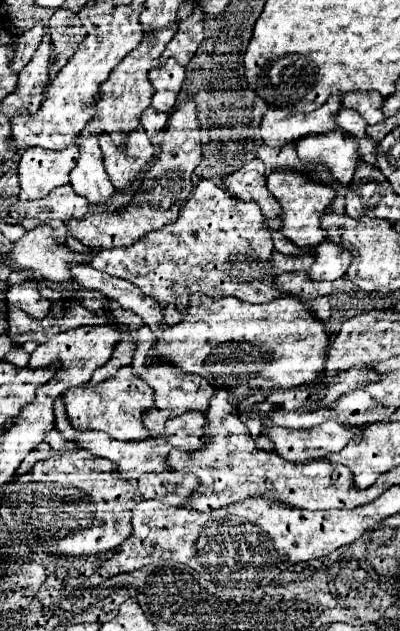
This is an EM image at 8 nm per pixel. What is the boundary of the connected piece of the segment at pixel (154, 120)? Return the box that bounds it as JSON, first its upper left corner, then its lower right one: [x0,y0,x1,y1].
[142,109,168,131]

